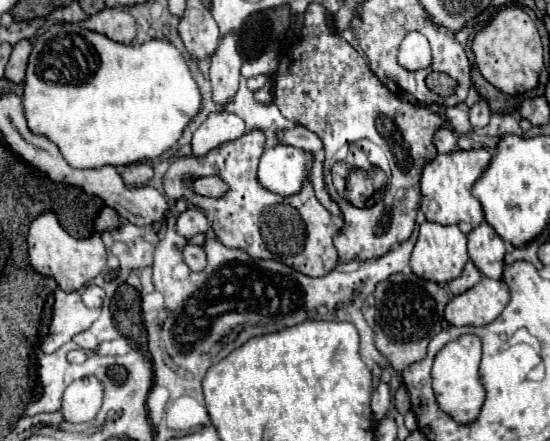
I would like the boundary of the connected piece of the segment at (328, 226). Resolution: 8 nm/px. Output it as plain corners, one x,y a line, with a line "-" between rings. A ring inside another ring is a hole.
252,130
238,140
212,148
200,158
194,154
178,158
164,174
164,192
170,200
186,198
190,204
202,208
216,238
224,246
242,248
252,258
278,260
306,276
326,276
338,264
338,252
332,240
340,234
344,220
336,218
334,224
334,216
316,200
309,181
304,182
304,188
298,194
286,198
262,190
256,172
264,142
266,136
260,130
-
186,176
220,176
228,184
228,192
222,198
200,196
184,182

